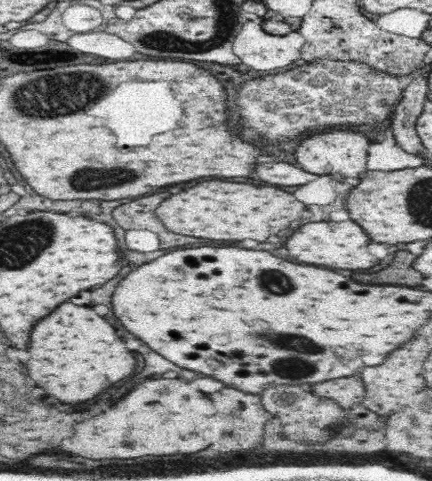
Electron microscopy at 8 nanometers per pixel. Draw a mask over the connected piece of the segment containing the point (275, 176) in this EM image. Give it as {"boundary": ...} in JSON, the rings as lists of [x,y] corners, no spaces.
{"boundary":[[[262,163],[258,165],[258,175],[250,175],[248,179],[256,179],[262,183],[274,183],[274,185],[304,185],[308,181],[315,180],[320,175],[308,173],[290,165],[290,163]]]}

